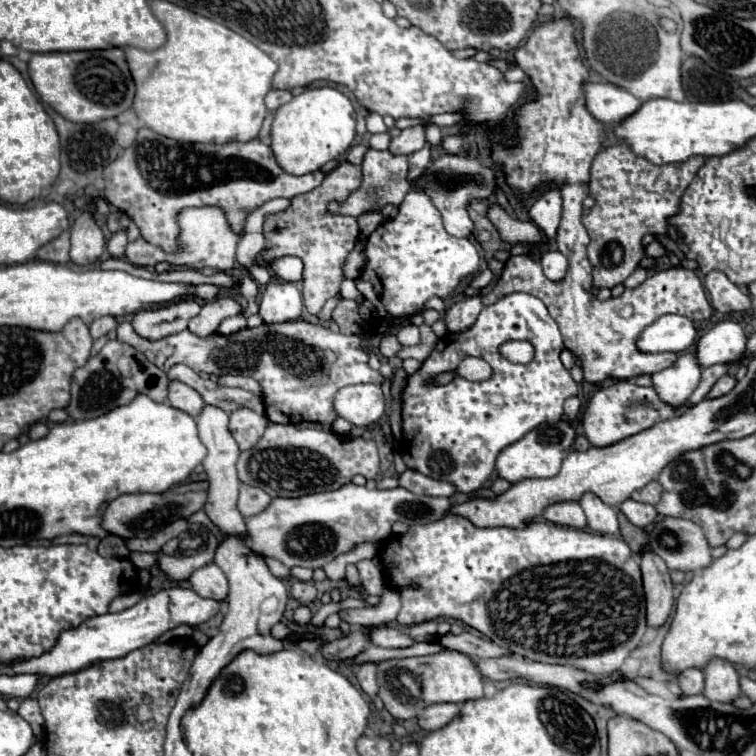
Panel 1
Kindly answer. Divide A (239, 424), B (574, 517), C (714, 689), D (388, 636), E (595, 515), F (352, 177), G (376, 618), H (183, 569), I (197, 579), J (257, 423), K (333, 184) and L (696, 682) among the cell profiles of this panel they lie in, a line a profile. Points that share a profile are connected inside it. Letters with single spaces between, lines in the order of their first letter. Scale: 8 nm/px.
A J
B
C
D
E
F K
G
H
I
L

